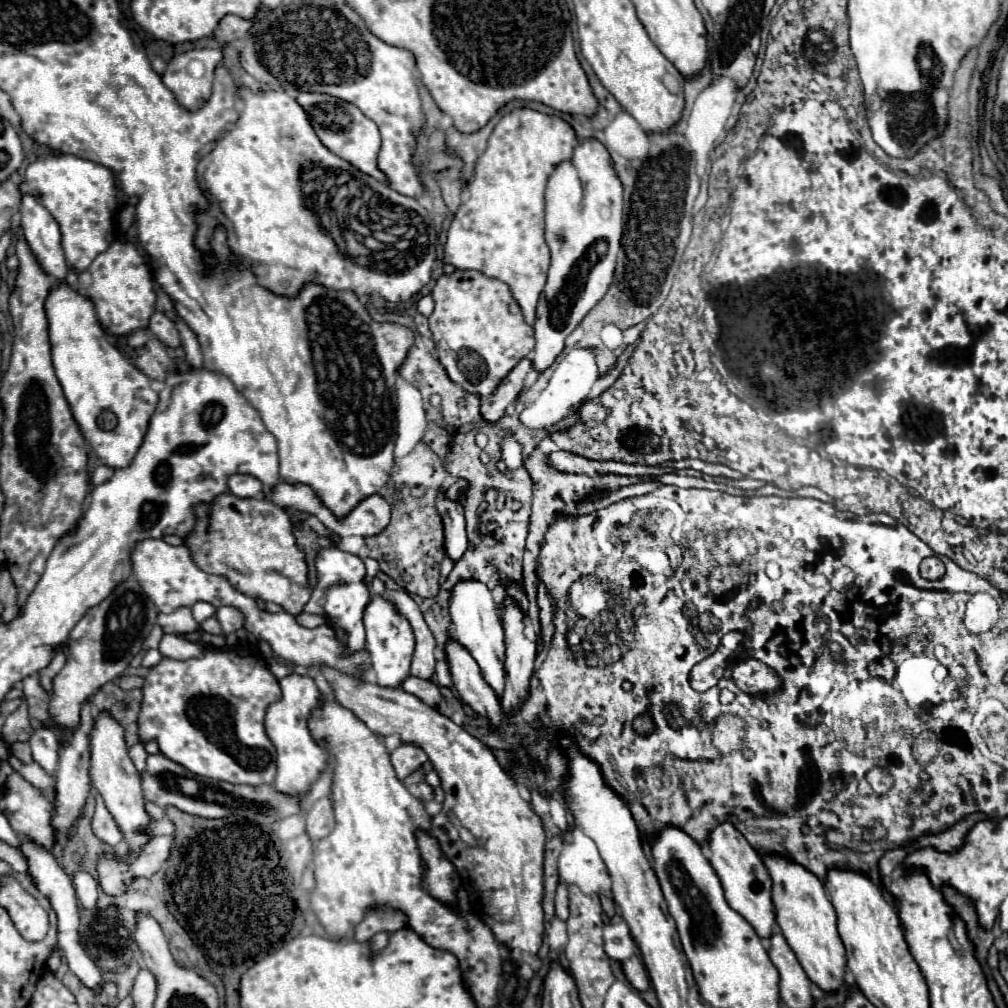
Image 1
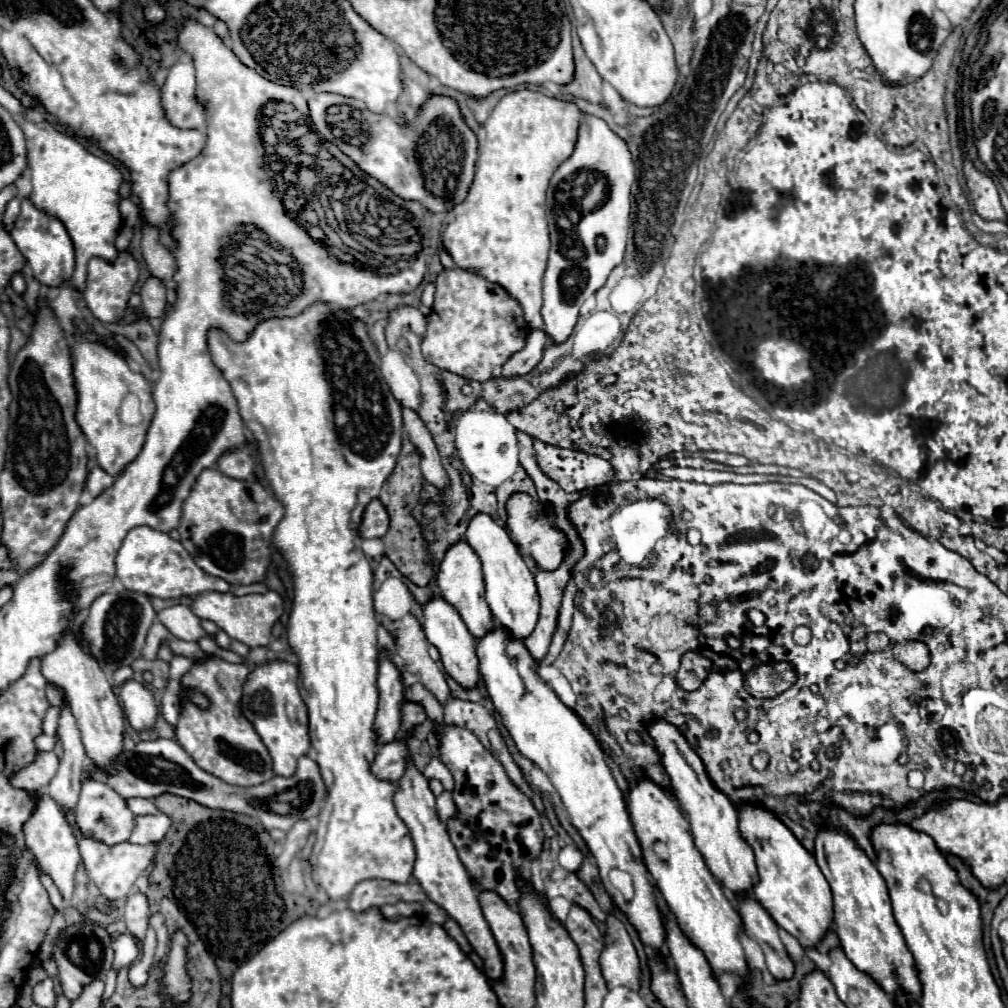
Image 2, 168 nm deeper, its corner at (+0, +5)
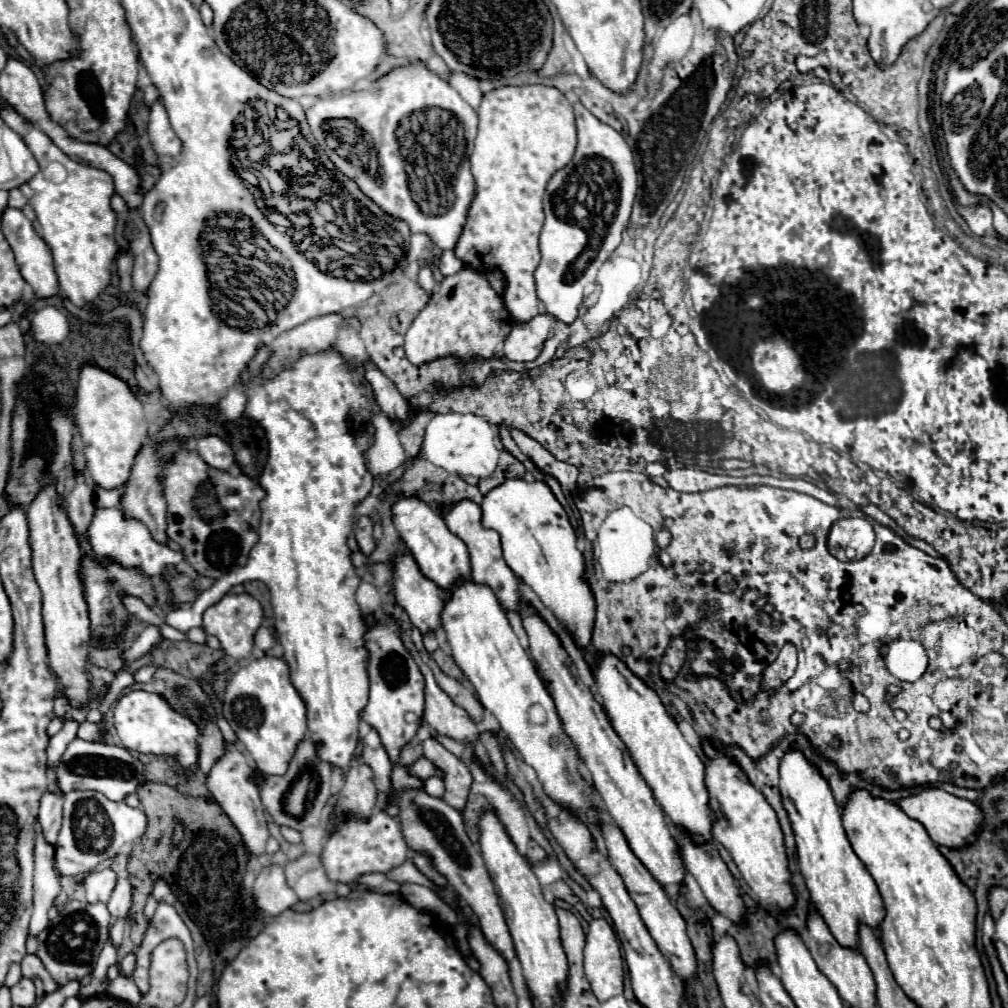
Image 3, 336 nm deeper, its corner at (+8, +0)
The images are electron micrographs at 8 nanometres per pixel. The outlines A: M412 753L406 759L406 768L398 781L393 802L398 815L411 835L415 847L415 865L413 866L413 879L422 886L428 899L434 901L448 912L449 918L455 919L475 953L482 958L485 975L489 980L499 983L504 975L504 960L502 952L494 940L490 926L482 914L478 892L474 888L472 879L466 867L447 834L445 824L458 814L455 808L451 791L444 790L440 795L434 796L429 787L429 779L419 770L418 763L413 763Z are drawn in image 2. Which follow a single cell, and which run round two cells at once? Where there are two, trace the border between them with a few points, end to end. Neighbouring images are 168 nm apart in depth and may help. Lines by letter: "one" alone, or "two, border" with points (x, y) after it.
A: two, border (436, 796), (435, 812), (444, 824)

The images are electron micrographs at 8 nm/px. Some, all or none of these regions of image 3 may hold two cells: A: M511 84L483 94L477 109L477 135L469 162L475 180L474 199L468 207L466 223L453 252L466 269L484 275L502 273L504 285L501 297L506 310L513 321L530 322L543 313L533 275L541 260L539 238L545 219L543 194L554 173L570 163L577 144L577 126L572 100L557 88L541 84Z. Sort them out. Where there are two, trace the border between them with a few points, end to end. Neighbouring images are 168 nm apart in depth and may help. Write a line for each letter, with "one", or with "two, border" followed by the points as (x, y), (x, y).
A: one

